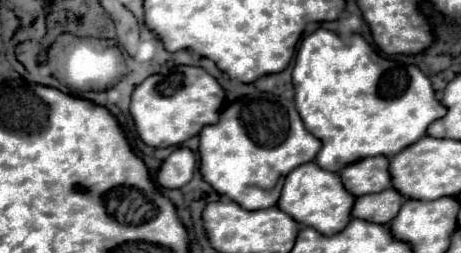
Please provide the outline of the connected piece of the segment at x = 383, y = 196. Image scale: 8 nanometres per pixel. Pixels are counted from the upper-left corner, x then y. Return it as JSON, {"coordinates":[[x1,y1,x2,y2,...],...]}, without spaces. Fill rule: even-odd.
{"coordinates":[[394,189,380,191,378,195,360,195,354,201,352,217,378,223,378,225,386,225,400,211,402,201,404,201,402,195,398,195,398,191]]}

